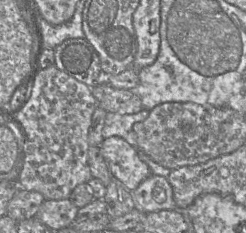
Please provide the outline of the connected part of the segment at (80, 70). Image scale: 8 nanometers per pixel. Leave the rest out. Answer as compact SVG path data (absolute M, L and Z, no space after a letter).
M70 38L54 48L55 66L89 87L105 83L100 59L86 38Z

